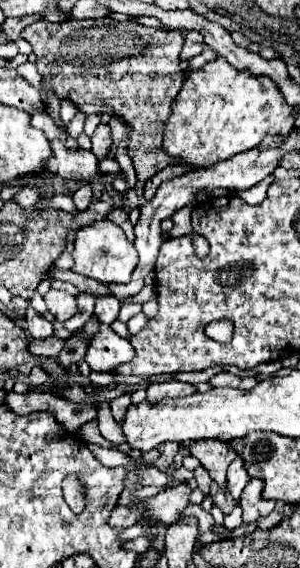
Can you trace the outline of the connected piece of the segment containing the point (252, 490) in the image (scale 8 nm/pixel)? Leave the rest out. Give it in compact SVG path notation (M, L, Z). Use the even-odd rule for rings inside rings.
M255 478L245 486L239 506L243 508L243 522L249 524L249 522L255 522L261 516L271 514L273 508L275 508L275 502L261 498L261 480Z

